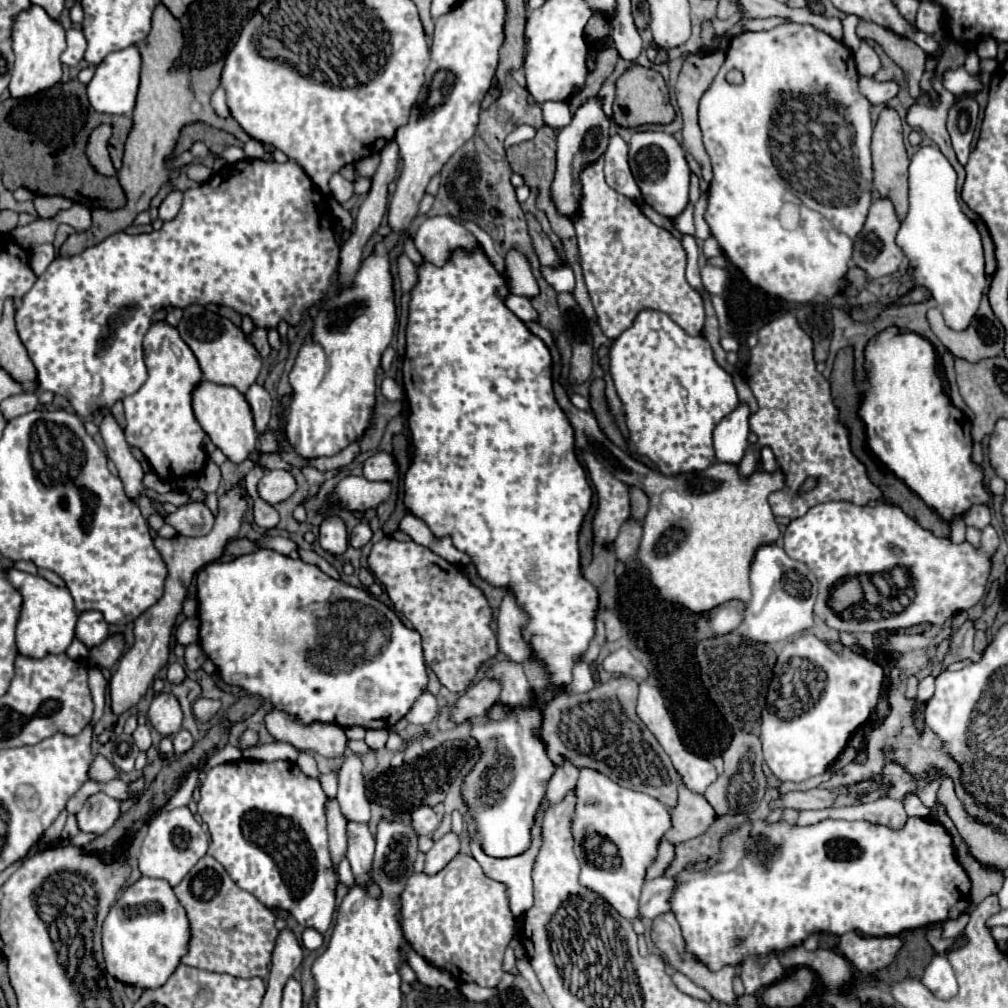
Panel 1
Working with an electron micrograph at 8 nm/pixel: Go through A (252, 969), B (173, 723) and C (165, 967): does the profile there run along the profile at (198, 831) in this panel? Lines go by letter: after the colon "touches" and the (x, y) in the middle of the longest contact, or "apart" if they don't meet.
A: touches (189, 871)
B: apart
C: touches (158, 878)

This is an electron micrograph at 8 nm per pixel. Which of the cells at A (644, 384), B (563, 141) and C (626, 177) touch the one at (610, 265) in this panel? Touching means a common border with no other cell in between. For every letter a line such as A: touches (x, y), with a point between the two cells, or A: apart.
A: touches (666, 315)
B: touches (581, 184)
C: touches (612, 187)

